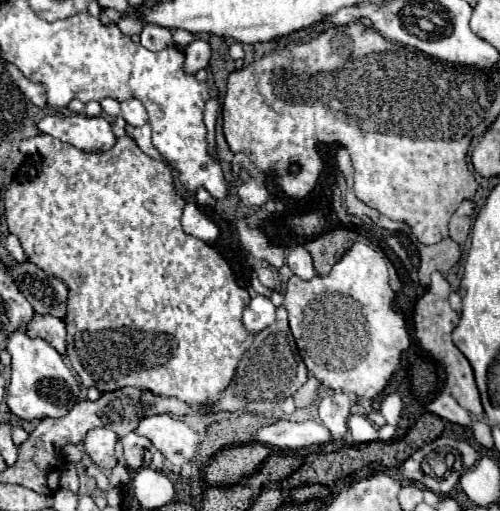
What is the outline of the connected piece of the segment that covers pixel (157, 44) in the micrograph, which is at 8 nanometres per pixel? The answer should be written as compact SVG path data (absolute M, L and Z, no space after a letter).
M146 25L144 31L140 33L140 39L142 39L140 43L150 51L160 51L174 45L170 29L160 27L160 25Z

